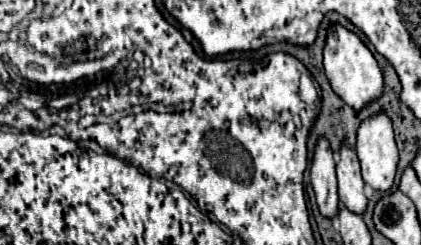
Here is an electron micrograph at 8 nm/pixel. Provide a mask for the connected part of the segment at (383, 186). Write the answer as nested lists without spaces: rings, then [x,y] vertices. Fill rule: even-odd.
[[[376,114],[362,122],[358,130],[356,156],[362,166],[364,182],[378,192],[388,192],[396,178],[398,150],[392,122],[386,114]]]

